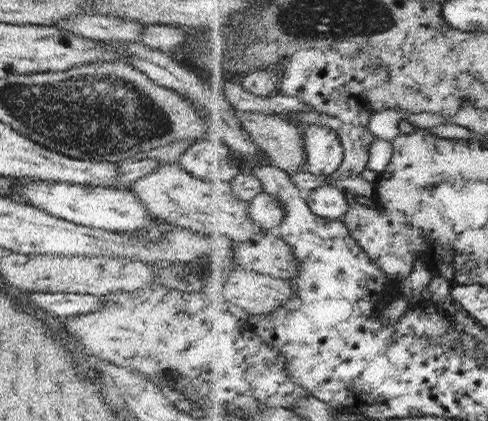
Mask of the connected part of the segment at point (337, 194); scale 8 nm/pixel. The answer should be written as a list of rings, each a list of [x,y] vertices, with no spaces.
[[[334,184],[312,190],[307,201],[317,216],[330,221],[343,220],[350,211],[347,192]]]

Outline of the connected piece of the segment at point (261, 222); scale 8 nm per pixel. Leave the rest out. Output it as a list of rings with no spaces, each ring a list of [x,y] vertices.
[[[263,192],[251,201],[251,220],[258,227],[266,228],[269,232],[275,232],[277,228],[283,225],[287,213],[282,200],[274,198],[272,194]]]

